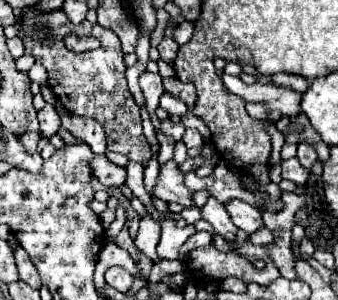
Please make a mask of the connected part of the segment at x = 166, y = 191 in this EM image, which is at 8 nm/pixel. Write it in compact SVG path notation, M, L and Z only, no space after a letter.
M167 160L159 168L157 184L153 186L153 196L163 202L177 202L181 206L193 206L193 192L183 186L183 172L177 168L175 160Z

